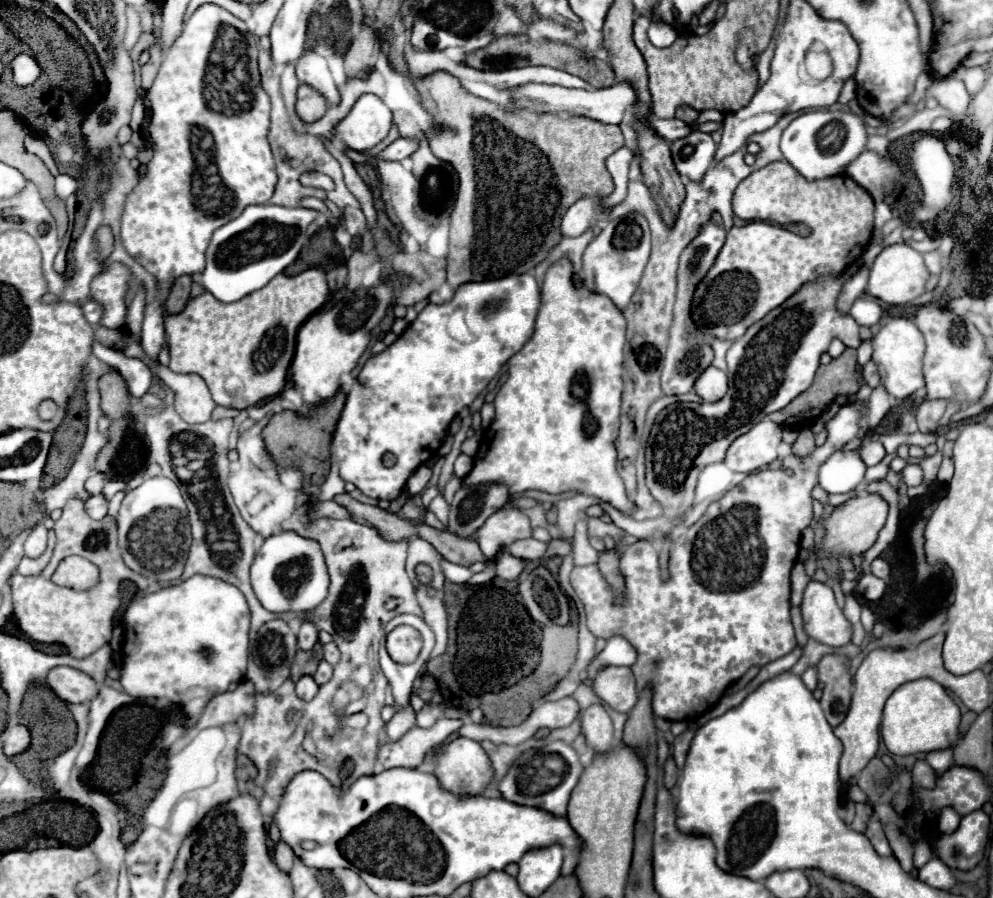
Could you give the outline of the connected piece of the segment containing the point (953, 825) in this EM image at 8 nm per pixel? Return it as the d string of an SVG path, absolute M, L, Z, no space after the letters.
M944 808L942 814L940 814L940 818L938 818L940 832L942 834L952 834L952 832L956 832L958 824L960 824L960 816L952 808Z

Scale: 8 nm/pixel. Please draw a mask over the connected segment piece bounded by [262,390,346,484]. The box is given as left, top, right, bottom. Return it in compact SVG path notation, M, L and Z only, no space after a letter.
M338 390L336 396L332 396L330 400L324 400L324 404L312 408L312 412L308 414L298 414L292 410L274 414L262 432L266 448L268 452L272 452L272 458L278 464L296 464L298 468L302 468L302 472L308 474L306 480L312 480L312 484L316 484L316 480L324 480L330 468L330 462L328 462L330 460L330 440L332 440L336 422L340 418L340 412L344 408L344 400L346 400L346 394Z

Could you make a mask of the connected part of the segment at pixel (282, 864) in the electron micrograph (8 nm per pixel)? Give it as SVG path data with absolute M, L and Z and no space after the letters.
M278 842L276 844L276 852L274 852L274 860L276 860L276 866L282 870L282 872L290 872L292 870L292 862L294 862L294 852L292 848L288 848L288 844L284 842Z

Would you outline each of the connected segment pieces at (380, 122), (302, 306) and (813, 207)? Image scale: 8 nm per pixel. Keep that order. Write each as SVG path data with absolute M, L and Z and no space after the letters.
M364 94L336 126L336 136L352 150L366 152L380 144L392 126L390 108L374 94Z
M308 268L298 276L280 274L270 280L264 288L236 300L232 304L222 304L210 292L202 292L192 298L184 312L176 316L166 316L166 338L170 346L170 370L178 374L200 374L210 388L212 400L218 406L244 410L264 398L276 396L286 384L286 374L296 352L298 328L318 312L330 294L326 272L318 268Z
M788 160L772 162L744 178L736 188L732 206L734 214L742 220L766 220L774 224L804 222L812 228L812 234L800 238L798 234L788 232L786 228L758 228L758 222L750 222L740 228L734 226L728 232L722 252L718 254L708 276L698 284L692 300L692 316L702 318L698 320L698 328L706 336L716 336L722 340L738 340L740 336L744 336L744 332L752 324L762 320L770 310L778 308L800 286L816 282L820 276L840 276L846 266L850 266L862 256L862 252L870 244L874 228L874 200L850 176L840 174L810 182L802 174L798 174Z

